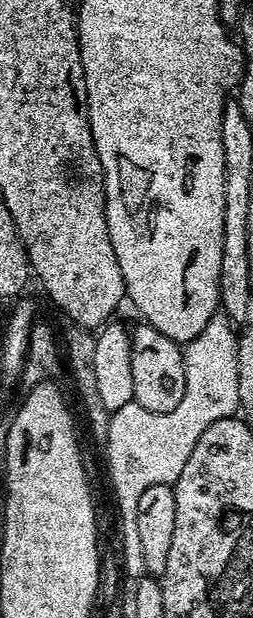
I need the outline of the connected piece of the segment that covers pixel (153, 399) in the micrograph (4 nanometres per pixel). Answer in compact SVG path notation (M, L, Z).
M139 322L131 332L131 365L134 403L157 414L177 410L187 389L187 364L183 360L183 348L180 345L158 332L153 325Z

